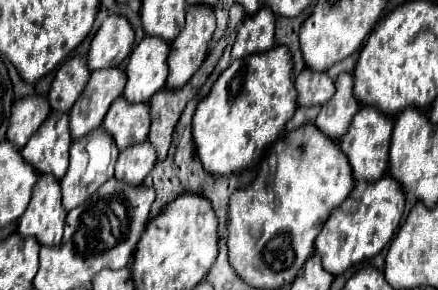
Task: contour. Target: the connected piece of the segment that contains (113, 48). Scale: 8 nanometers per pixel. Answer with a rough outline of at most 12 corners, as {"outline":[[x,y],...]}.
{"outline":[[107,16],[91,42],[89,68],[119,66],[135,32],[125,16]]}

